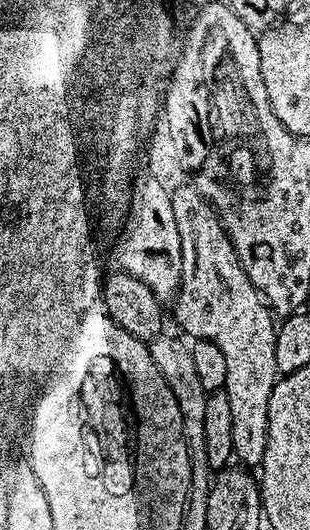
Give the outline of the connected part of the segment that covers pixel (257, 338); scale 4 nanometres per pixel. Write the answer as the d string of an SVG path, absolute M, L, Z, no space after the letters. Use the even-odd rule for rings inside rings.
M180 186L170 196L174 222L180 235L180 286L174 297L176 324L185 332L185 337L214 342L214 346L218 346L218 350L222 350L222 354L226 356L226 382L222 390L230 398L232 451L241 465L259 466L264 463L266 438L270 434L270 394L278 379L274 362L278 324L272 309L250 282L246 270L240 268L236 251L224 235L224 227L212 211L212 205L199 192L188 188Z

